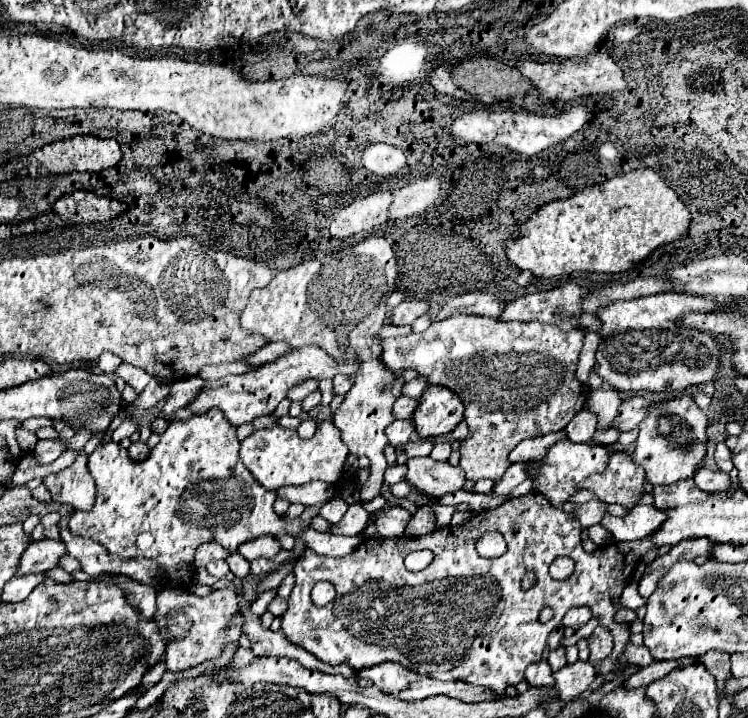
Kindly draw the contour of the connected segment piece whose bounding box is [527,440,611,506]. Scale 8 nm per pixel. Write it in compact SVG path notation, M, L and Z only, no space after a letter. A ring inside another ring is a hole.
M559 440L555 442L547 456L541 462L527 462L529 470L529 480L533 480L533 488L541 492L549 504L553 506L563 506L567 504L567 498L577 492L577 484L583 482L587 476L595 472L603 472L611 456L609 446L597 446L597 444L575 444L571 440Z

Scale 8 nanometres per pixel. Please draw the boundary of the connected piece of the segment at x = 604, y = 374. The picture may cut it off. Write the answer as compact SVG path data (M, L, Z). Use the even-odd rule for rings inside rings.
M677 292L607 304L595 314L601 322L601 344L595 358L597 374L611 388L623 392L675 392L711 382L719 368L719 344L707 332L685 328L679 318L687 312L715 308L713 300Z

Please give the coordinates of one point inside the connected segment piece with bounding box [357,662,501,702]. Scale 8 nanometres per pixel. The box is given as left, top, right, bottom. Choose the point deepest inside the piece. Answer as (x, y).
(392, 678)

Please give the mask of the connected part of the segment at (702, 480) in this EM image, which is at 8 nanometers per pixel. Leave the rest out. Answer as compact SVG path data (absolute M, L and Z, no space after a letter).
M701 468L693 480L703 492L725 492L731 486L729 476L725 472L713 472L707 468Z

